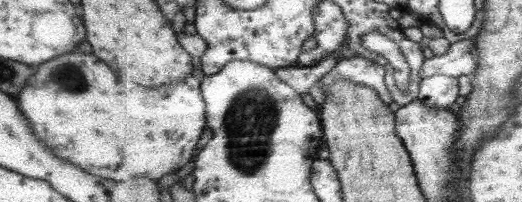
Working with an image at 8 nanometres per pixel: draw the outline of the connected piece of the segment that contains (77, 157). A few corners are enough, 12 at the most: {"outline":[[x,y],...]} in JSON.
{"outline":[[91,54],[37,66],[17,106],[53,154],[163,178],[207,128],[200,81],[119,82]]}

